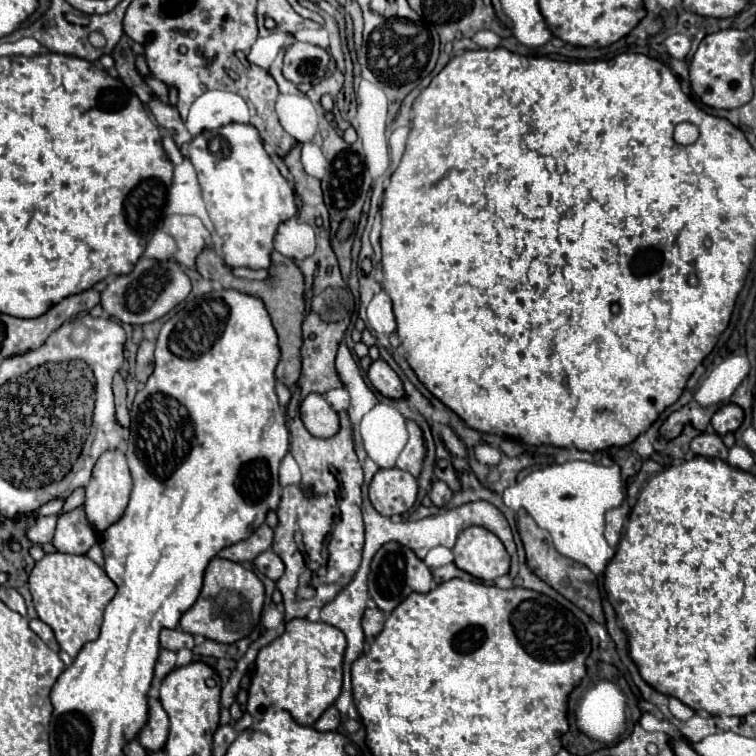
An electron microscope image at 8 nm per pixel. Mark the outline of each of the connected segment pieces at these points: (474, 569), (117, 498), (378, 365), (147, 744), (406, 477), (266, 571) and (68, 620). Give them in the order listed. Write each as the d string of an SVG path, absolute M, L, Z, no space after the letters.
M470 526L462 530L452 552L454 564L480 580L490 582L508 574L510 556L504 544L498 540L498 536L482 526Z
M122 450L104 452L92 470L92 478L86 486L86 502L84 502L86 516L96 532L104 532L110 524L120 520L120 516L124 514L128 506L130 490L132 490L132 476L130 476L124 452Z
M378 358L370 364L368 380L380 394L390 396L390 398L402 398L402 382L400 382L398 374L382 358Z
M148 698L148 722L138 732L140 746L152 752L160 750L168 738L168 728L170 728L170 722L162 704L156 698Z
M400 468L378 470L370 482L370 502L382 516L408 512L417 496L417 479Z
M272 550L262 552L262 554L254 560L254 564L256 564L256 568L258 568L264 576L268 576L268 578L274 580L274 582L284 574L284 562L282 562L280 556L276 556Z
M62 552L46 554L40 562L36 562L28 584L38 618L54 630L60 648L66 650L70 658L76 658L86 642L98 638L104 608L116 594L116 584L88 556L72 556Z

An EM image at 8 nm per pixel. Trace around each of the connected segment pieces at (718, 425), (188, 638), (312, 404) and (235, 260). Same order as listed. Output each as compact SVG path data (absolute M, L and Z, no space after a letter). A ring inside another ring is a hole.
M724 404L712 416L712 428L724 436L726 432L734 432L742 424L742 408L738 404Z
M164 628L160 632L160 644L162 644L162 648L172 650L172 652L178 652L182 648L190 648L192 650L194 648L194 638L192 638L192 634L182 632L180 628L174 628L174 630Z
M308 394L300 404L300 418L306 430L318 438L330 438L338 432L338 414L324 400L322 394Z
M226 124L202 132L188 144L188 160L196 168L208 216L224 238L222 256L228 266L268 268L272 238L280 222L296 216L294 190L278 172L250 124Z

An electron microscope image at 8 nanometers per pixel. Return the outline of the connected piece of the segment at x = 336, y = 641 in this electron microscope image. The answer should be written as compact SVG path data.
M306 618L286 622L284 634L258 650L248 690L248 714L262 718L272 706L276 710L288 710L298 724L314 726L320 714L334 704L342 690L344 650L344 632L326 622L310 622Z

